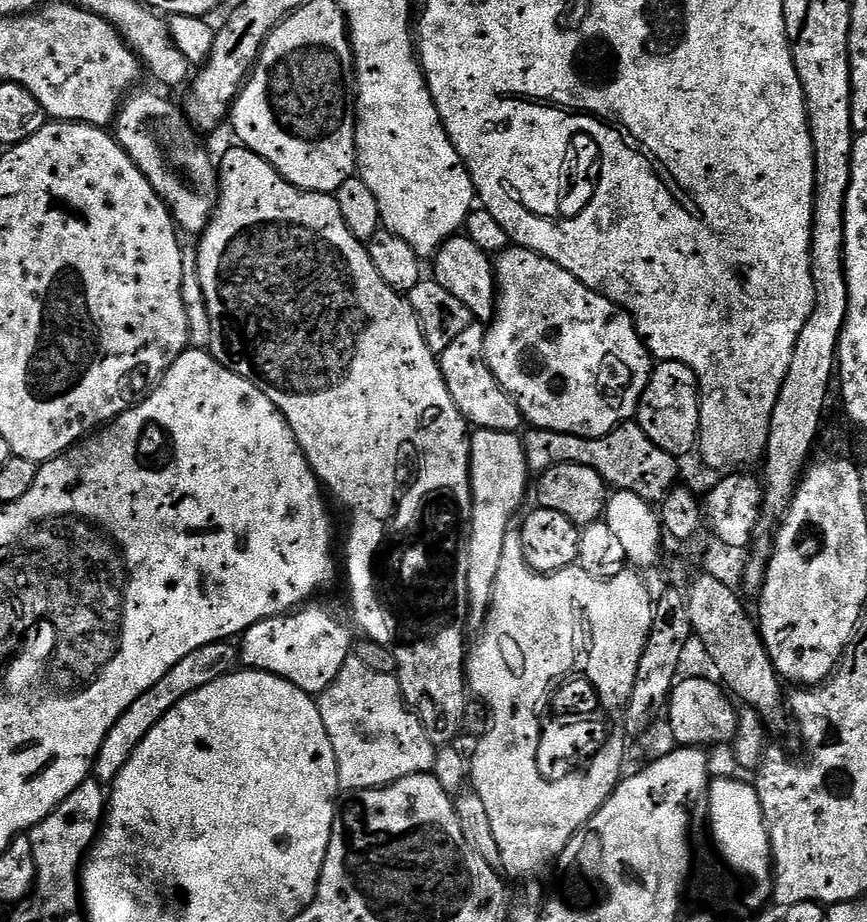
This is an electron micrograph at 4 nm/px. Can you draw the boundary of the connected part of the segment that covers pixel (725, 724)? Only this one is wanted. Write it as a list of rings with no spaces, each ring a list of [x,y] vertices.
[[[702,678],[677,679],[668,695],[667,714],[668,728],[677,745],[686,748],[709,746],[708,744],[727,745],[736,738],[737,705],[717,682]]]

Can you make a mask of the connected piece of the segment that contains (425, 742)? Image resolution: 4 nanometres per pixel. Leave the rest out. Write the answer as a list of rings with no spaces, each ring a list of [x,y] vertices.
[[[350,658],[342,666],[342,670],[338,670],[328,689],[319,693],[318,703],[322,726],[326,728],[330,746],[334,748],[338,782],[345,793],[367,788],[384,788],[385,785],[406,776],[431,773],[436,761],[437,745],[432,744],[430,738],[426,738],[426,730],[422,730],[422,722],[413,714],[400,693],[400,683],[395,675],[370,670],[363,658]]]

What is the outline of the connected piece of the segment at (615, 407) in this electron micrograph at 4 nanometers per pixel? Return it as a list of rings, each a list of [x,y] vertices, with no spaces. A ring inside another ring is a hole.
[[[519,246],[509,247],[495,257],[494,281],[494,315],[484,333],[484,360],[488,363],[488,368],[494,374],[494,378],[500,383],[500,389],[512,399],[520,411],[521,417],[527,423],[529,420],[529,425],[532,428],[545,428],[575,436],[604,436],[607,432],[614,431],[615,428],[619,428],[621,424],[631,421],[635,417],[640,396],[644,392],[644,387],[648,385],[650,357],[644,341],[636,333],[632,317],[623,308],[617,308],[613,300],[607,300],[602,293],[588,288],[578,278],[574,278],[574,274],[562,270],[562,266],[550,262],[536,252],[531,252],[528,248]]]

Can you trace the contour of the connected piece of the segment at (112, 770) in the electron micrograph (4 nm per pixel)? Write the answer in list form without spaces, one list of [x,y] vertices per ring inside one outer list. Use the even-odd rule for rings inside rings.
[[[209,642],[201,648],[194,648],[190,654],[179,657],[176,663],[169,667],[168,671],[161,675],[144,693],[137,696],[133,704],[129,704],[125,712],[120,713],[117,720],[112,721],[112,727],[104,733],[104,741],[98,745],[98,751],[94,761],[95,779],[101,782],[115,780],[121,766],[128,761],[128,756],[140,739],[153,728],[182,697],[191,692],[196,692],[202,686],[219,680],[233,671],[238,660],[238,652],[231,643]]]

